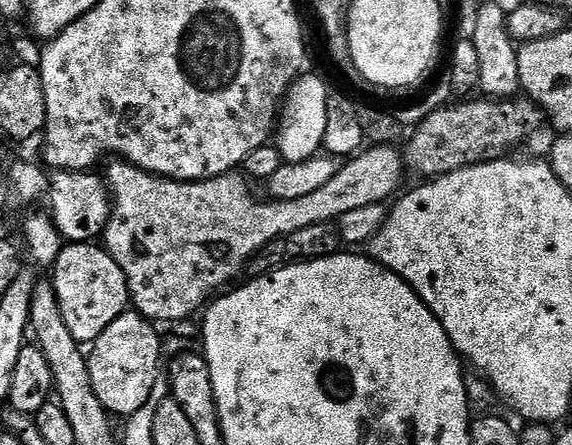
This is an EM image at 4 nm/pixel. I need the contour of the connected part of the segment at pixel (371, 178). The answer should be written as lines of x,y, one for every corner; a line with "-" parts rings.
389,144
362,149
344,164
338,165
335,176
331,176
331,180
327,180
323,188
316,189
308,196
299,196
299,200
282,202
266,200
264,197
256,198
249,191
250,179
241,172
205,178
202,182
176,182
173,178
148,174
124,160
110,161
113,163
103,173
103,181
111,199
103,245
115,264
119,264
119,268
123,270
123,276
129,285
132,309
154,324
192,319
192,314
197,309
200,311
214,297
213,290
220,291
228,287
228,282
244,266
246,269
271,240
299,232
299,228
307,228
311,224
332,223
341,218
343,212
351,212
354,208
363,208
376,202
388,203
402,189
401,174
406,173
402,155
398,151
396,154
393,149

